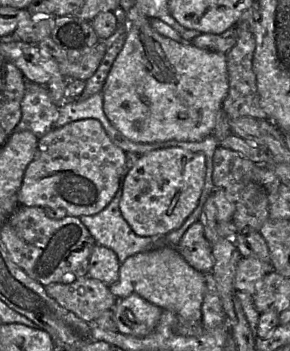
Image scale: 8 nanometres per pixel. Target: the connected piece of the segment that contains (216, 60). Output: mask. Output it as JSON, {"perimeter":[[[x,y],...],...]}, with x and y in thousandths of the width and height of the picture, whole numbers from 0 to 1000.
{"perimeter":[[[479,46],[441,68],[428,128],[348,262],[366,333],[445,399],[669,405],[734,385],[786,248],[779,154],[566,105],[521,77],[510,48]]]}

